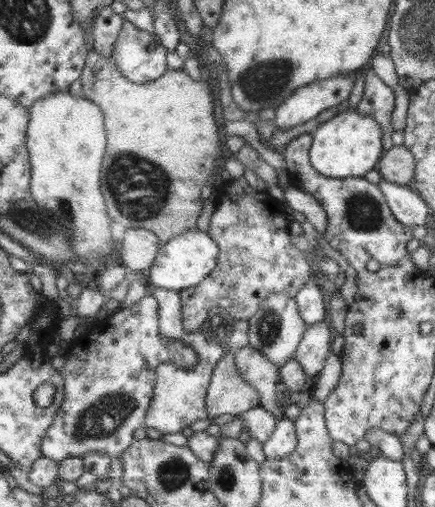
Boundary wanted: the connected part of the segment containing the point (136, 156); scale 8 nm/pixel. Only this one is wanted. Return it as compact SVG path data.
M95 50L88 51L85 66L80 76L81 85L83 86L83 98L89 99L93 103L98 104L103 114L105 114L105 128L107 128L107 150L105 150L105 158L103 158L103 168L101 168L101 192L107 204L107 214L117 220L119 224L127 228L143 228L149 230L157 236L158 240L165 244L174 236L182 234L187 230L198 228L197 220L202 213L204 201L201 199L201 189L208 185L220 168L217 166L217 160L221 158L225 145L221 142L219 136L219 126L215 120L215 98L213 98L213 86L206 80L194 80L185 73L184 69L169 68L163 76L148 84L136 84L131 80L127 80L118 69L117 64L111 57L100 55Z

